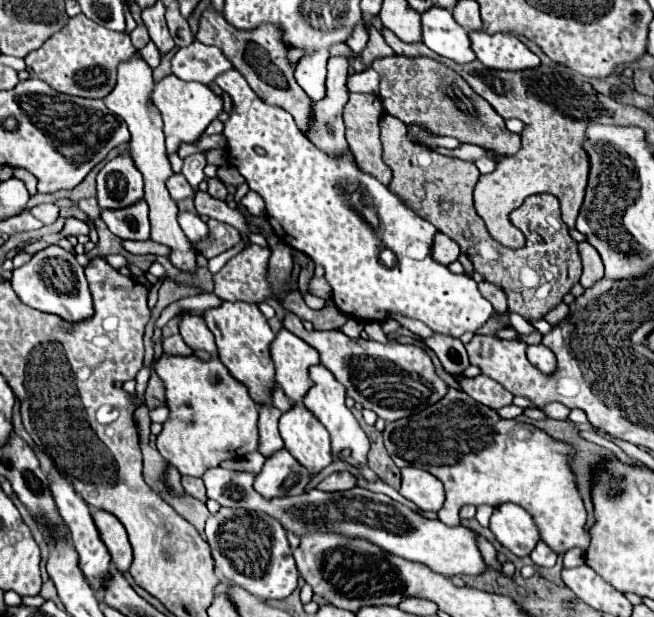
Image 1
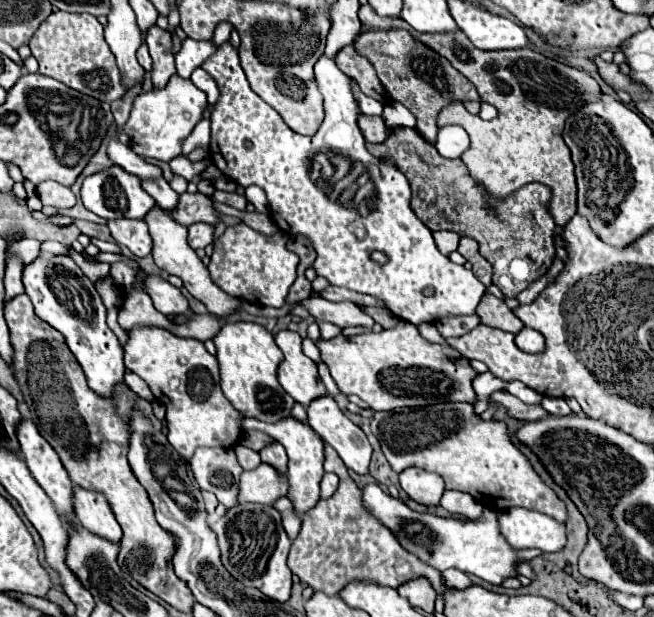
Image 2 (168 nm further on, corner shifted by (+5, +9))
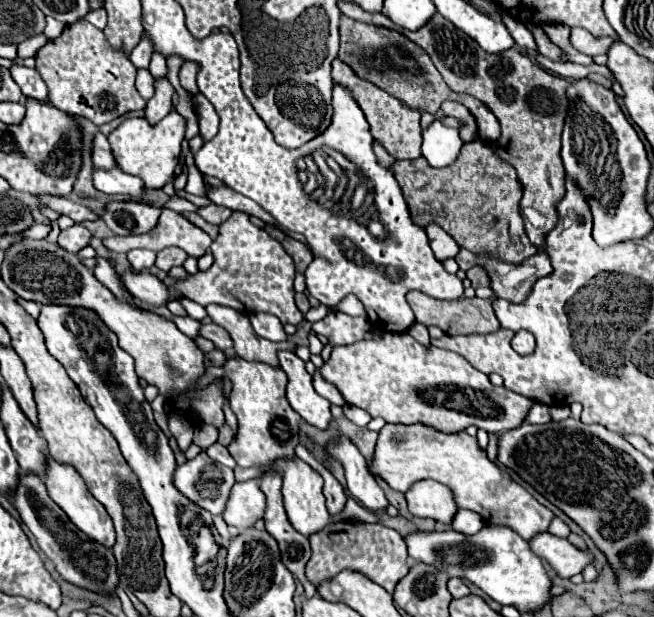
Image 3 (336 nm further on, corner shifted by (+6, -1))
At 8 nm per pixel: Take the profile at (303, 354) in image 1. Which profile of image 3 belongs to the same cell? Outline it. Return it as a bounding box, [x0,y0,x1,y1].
[278,352,332,430]

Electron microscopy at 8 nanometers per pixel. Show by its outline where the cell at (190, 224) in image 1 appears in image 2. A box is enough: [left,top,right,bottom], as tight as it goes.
[141,178,177,208]

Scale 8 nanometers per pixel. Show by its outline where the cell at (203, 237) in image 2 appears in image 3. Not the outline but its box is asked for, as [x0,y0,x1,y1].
[156,246,188,272]

